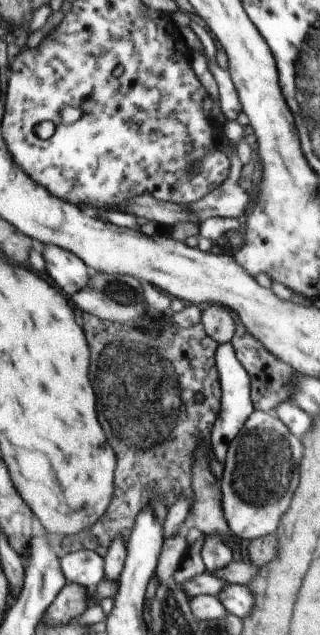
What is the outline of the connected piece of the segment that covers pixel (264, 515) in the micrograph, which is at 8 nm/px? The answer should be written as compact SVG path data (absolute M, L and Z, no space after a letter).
M254 409L244 426L245 431L241 430L241 435L236 435L237 443L233 443L233 447L228 447L224 459L224 468L219 479L220 508L230 535L238 539L252 540L275 534L279 517L289 505L289 489L295 489L295 473L301 457L301 438L294 436L279 418L268 411Z

